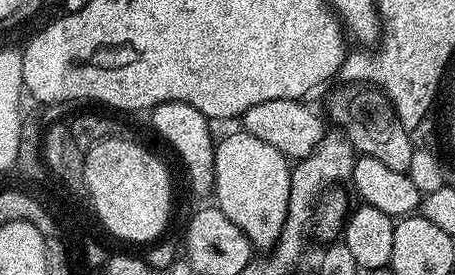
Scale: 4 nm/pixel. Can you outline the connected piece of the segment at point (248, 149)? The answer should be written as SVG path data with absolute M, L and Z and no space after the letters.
M244 132L229 134L216 143L214 152L215 204L247 236L254 251L268 252L283 232L287 199L291 192L291 162L271 144Z

